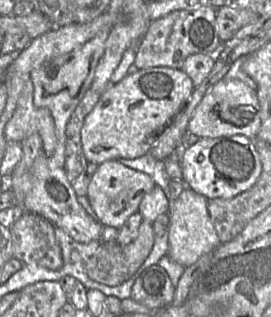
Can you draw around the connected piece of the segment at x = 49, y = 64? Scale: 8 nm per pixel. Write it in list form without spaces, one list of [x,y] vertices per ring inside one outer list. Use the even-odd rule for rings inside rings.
[[[101,32],[72,52],[44,62],[29,75],[34,86],[34,105],[49,109],[55,124],[56,145],[49,160],[50,168],[64,166],[66,125],[85,92],[91,87],[96,67],[105,51],[107,36],[108,32]]]

